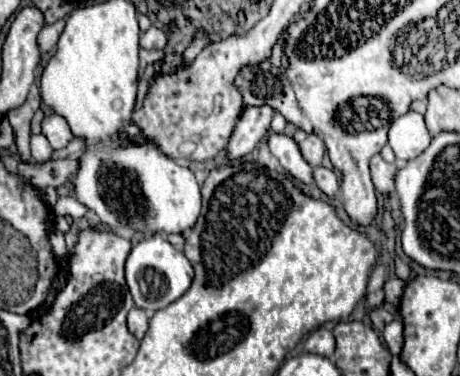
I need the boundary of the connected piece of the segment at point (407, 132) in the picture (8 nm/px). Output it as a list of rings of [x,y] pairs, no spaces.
[[[408,111],[390,125],[388,145],[394,149],[400,161],[410,161],[420,155],[430,145],[430,133],[426,129],[424,117]]]

